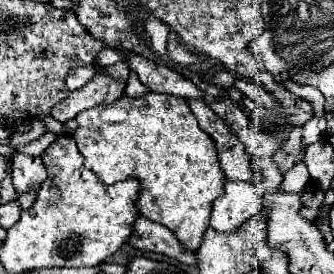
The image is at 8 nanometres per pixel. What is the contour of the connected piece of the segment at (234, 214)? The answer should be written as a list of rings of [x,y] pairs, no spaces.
[[[226,181],[224,195],[212,205],[210,225],[216,227],[216,231],[236,231],[260,209],[260,187],[248,181]]]

